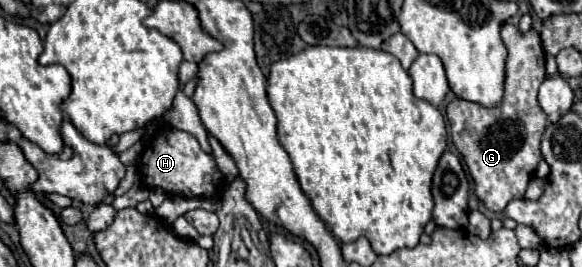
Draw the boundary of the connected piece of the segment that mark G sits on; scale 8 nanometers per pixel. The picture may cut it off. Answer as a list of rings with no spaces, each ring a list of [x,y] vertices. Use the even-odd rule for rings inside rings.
[[[505,23],[501,29],[507,47],[505,65],[505,97],[499,107],[483,107],[479,103],[455,99],[447,105],[451,123],[451,139],[475,181],[475,195],[491,211],[503,211],[509,201],[521,199],[541,161],[541,137],[547,127],[547,117],[537,105],[539,83],[545,79],[545,53],[537,31],[521,35],[515,25]]]

